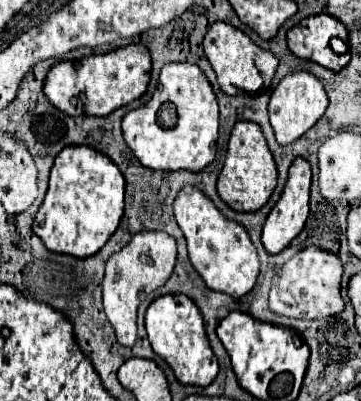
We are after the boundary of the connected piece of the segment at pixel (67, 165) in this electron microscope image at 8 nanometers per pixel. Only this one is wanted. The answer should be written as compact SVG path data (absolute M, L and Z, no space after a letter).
M86 145L64 147L50 171L50 185L42 211L36 213L34 233L50 251L74 257L90 257L114 235L124 213L126 179L122 179L116 163Z

